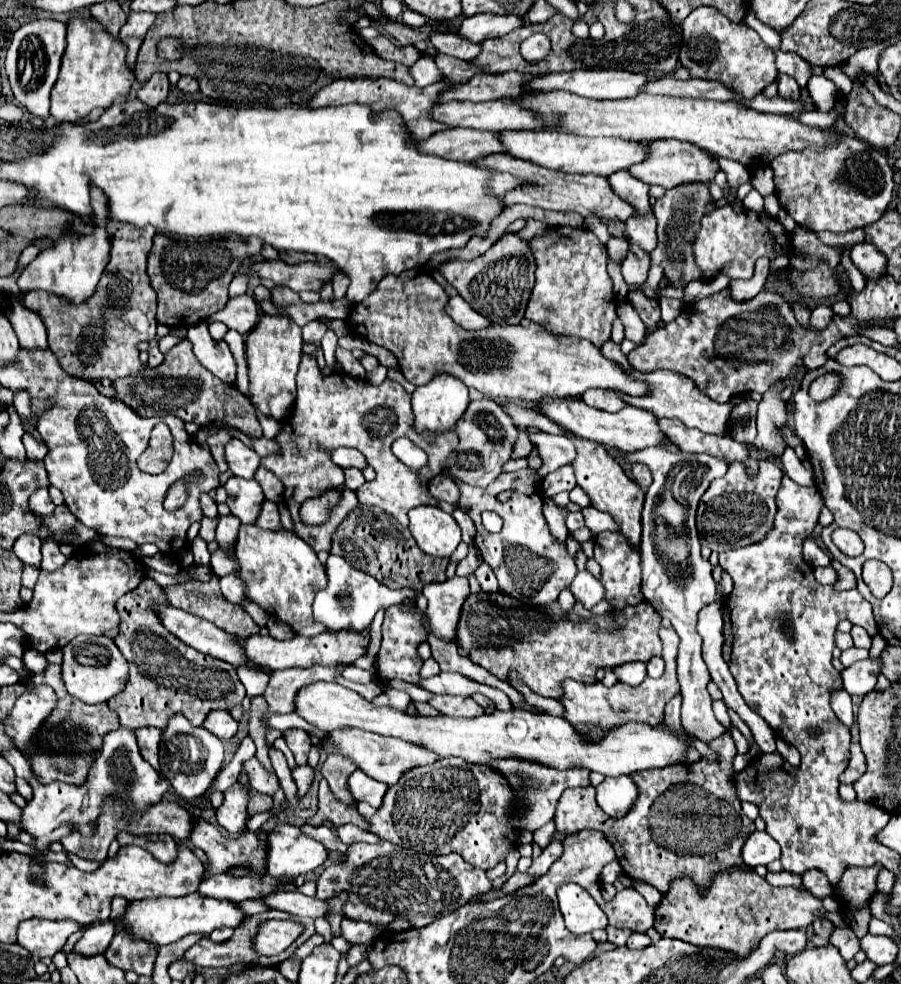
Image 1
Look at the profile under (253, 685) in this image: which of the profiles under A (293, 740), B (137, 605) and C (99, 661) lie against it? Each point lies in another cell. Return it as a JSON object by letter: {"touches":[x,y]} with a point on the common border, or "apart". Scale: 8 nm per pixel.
{"A":"apart","B":{"touches":[243,686]},"C":"apart"}

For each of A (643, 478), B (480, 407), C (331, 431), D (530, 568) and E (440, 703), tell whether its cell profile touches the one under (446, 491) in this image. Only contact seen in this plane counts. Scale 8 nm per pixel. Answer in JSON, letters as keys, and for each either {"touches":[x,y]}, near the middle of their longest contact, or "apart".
{"A":"apart","B":{"touches":[449,475]},"C":{"touches":[429,482]},"D":{"touches":[458,491]},"E":"apart"}

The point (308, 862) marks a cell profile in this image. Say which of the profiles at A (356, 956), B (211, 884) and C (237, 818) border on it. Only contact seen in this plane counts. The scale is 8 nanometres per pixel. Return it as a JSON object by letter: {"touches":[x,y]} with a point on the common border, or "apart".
{"A":"apart","B":{"touches":[269,876]},"C":"apart"}

